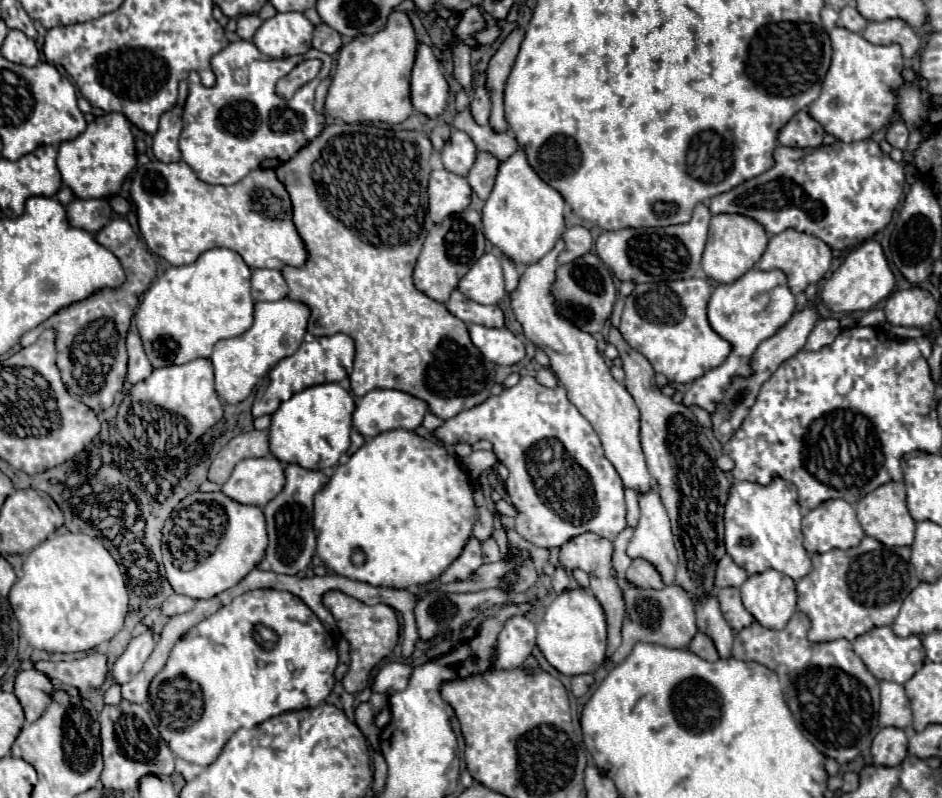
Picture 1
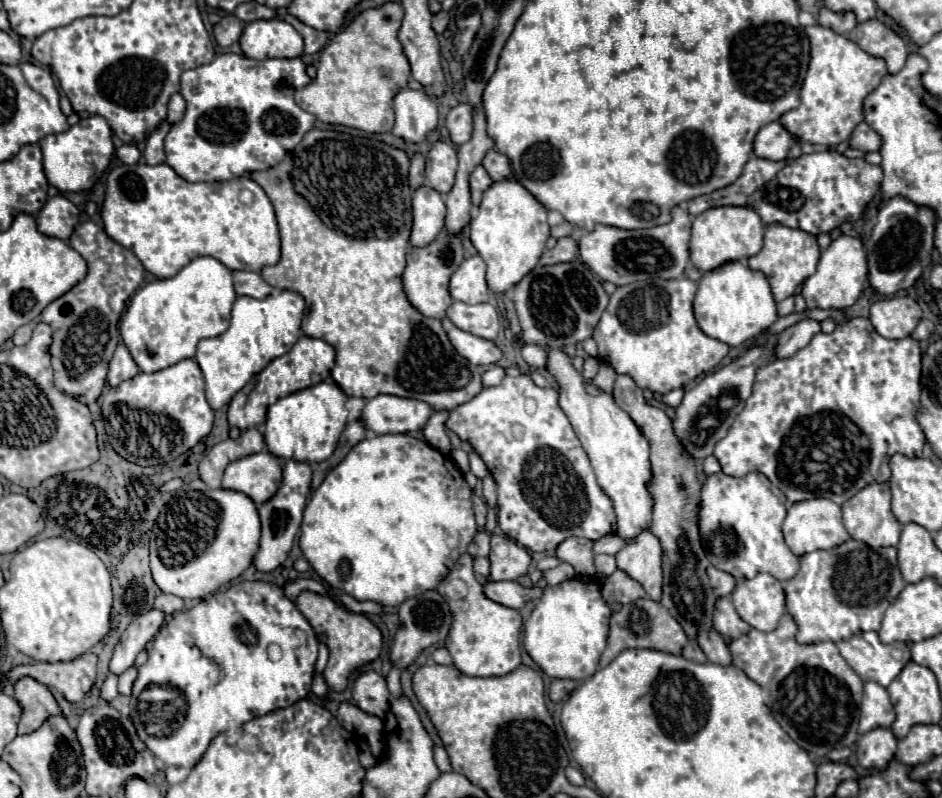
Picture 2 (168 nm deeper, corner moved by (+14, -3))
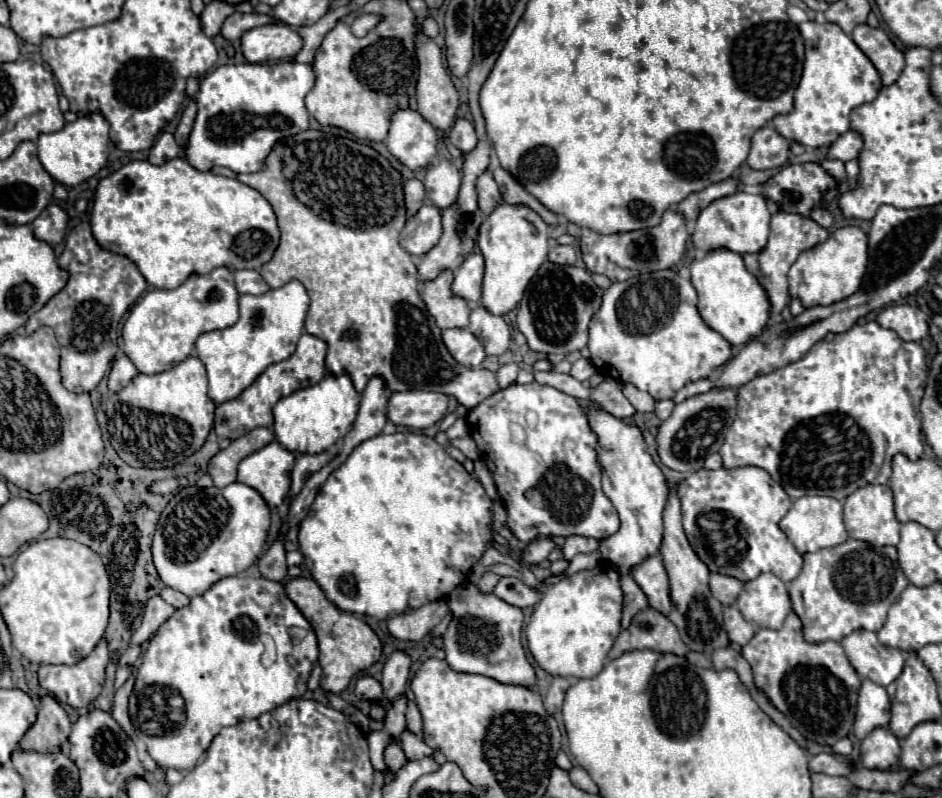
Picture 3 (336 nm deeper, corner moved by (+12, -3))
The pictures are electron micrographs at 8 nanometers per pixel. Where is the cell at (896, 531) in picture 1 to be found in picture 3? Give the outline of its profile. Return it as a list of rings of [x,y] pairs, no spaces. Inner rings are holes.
[[[868,484],[850,494],[844,502],[844,526],[850,538],[864,540],[872,546],[896,546],[900,540],[900,522],[894,516],[892,490],[888,484]]]

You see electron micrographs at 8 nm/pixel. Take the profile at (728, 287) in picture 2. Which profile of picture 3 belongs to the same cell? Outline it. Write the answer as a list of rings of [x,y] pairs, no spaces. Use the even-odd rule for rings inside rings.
[[[726,248],[712,250],[704,258],[694,260],[690,264],[690,272],[692,284],[698,292],[698,312],[712,330],[722,334],[728,342],[740,344],[746,344],[750,338],[756,338],[764,332],[770,318],[770,300],[758,280],[746,272],[740,254]]]

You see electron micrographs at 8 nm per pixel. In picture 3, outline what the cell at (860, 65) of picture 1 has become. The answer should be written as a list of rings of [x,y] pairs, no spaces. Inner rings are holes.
[[[804,22],[798,26],[800,34],[804,38],[804,46],[806,46],[806,62],[804,62],[804,74],[802,80],[796,88],[794,94],[794,110],[782,116],[776,116],[772,120],[774,128],[788,140],[800,142],[802,146],[830,146],[832,142],[836,142],[838,136],[842,136],[846,130],[850,130],[850,112],[864,102],[874,100],[874,96],[878,96],[880,88],[882,88],[882,80],[878,70],[874,68],[874,64],[868,60],[868,56],[856,46],[856,42],[842,32],[842,28],[838,24],[832,22]]]

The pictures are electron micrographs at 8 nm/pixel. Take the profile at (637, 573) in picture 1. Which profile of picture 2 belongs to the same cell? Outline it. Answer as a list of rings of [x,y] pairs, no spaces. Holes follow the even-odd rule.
[[[616,570],[612,576],[606,578],[606,582],[602,584],[602,596],[606,602],[610,604],[630,604],[632,600],[644,598],[646,592],[644,588],[632,580],[626,572]]]

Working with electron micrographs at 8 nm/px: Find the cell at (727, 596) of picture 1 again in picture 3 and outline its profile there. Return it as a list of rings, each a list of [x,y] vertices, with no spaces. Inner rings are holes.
[[[734,604],[724,608],[724,628],[730,636],[730,642],[736,642],[740,646],[744,646],[756,632],[754,624],[746,622]]]

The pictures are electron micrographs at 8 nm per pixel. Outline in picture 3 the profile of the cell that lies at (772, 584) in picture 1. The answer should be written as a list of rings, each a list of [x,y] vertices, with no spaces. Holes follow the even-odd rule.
[[[760,574],[746,582],[736,606],[748,622],[772,630],[782,628],[784,618],[792,612],[786,584],[774,574]]]

